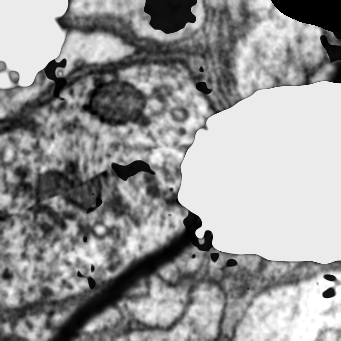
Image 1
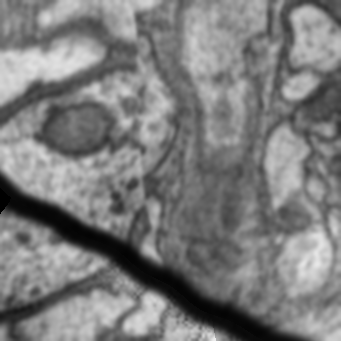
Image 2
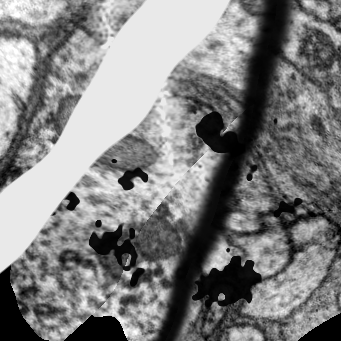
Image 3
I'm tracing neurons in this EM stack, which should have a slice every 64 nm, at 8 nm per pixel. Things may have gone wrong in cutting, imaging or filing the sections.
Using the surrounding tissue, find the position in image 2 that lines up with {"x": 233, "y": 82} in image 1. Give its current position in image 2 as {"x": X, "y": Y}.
{"x": 185, "y": 55}

